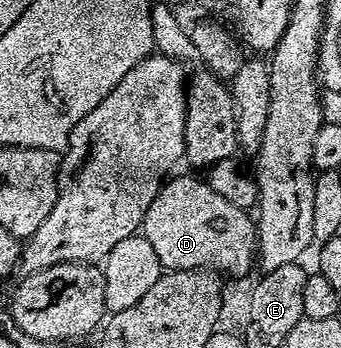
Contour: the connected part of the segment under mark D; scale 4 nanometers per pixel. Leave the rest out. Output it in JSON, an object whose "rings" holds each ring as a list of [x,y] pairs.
{"rings":[[[182,174],[163,182],[157,196],[148,204],[140,231],[152,244],[160,264],[166,270],[211,269],[238,278],[256,266],[258,232],[256,222],[247,211],[212,192],[209,181]]]}

